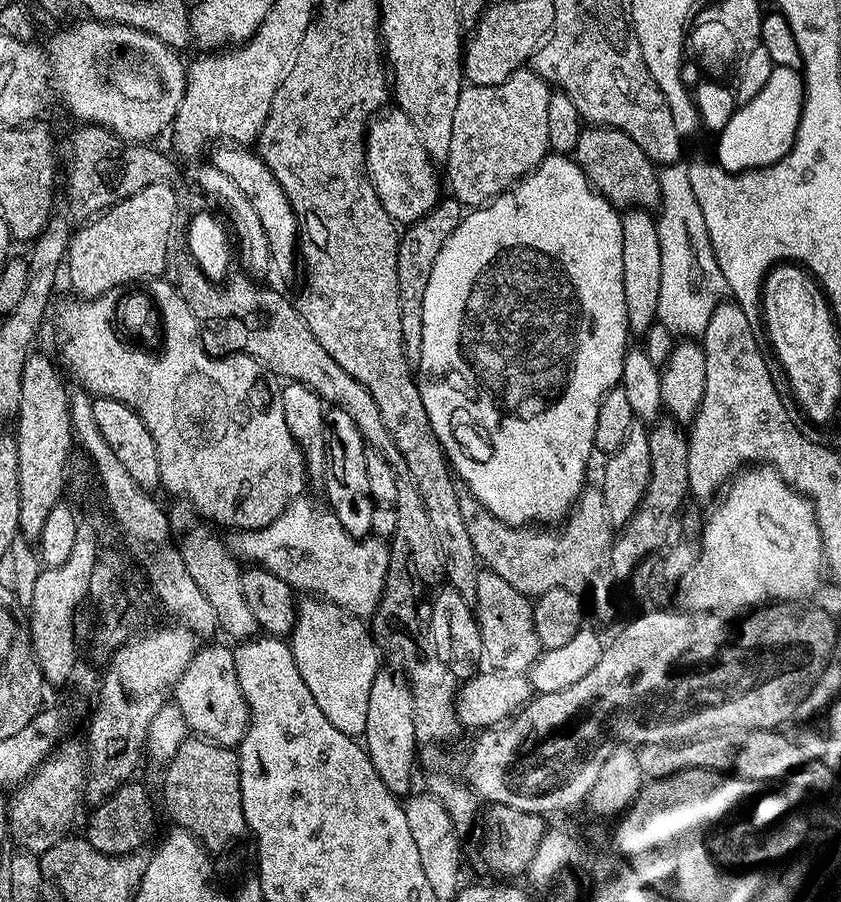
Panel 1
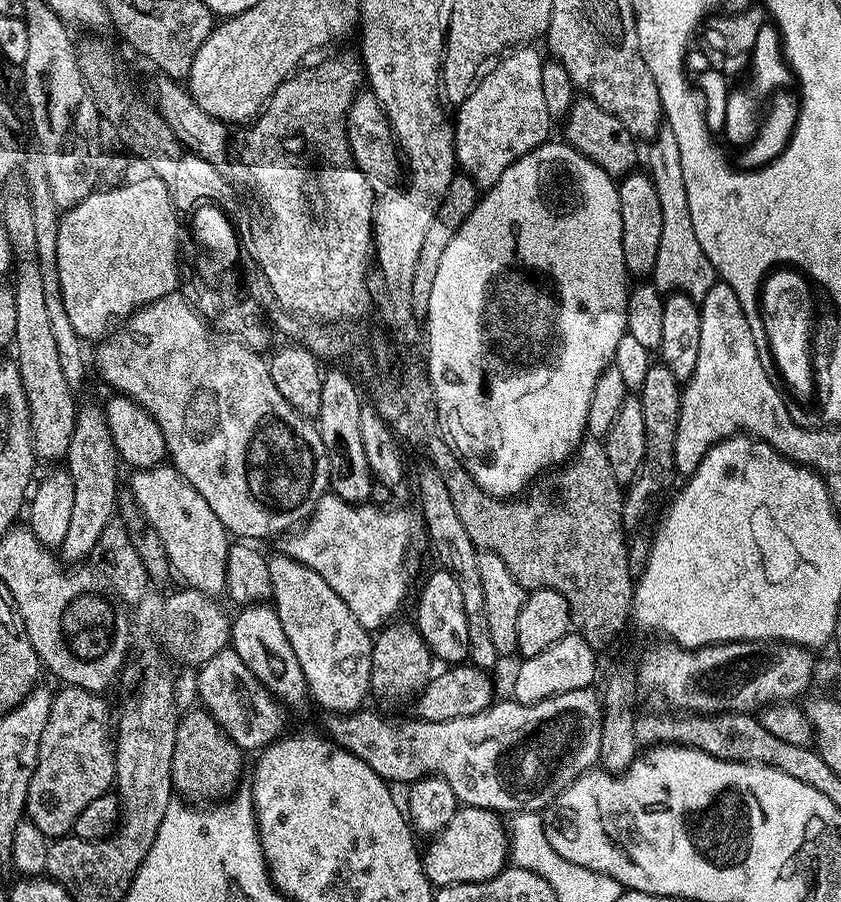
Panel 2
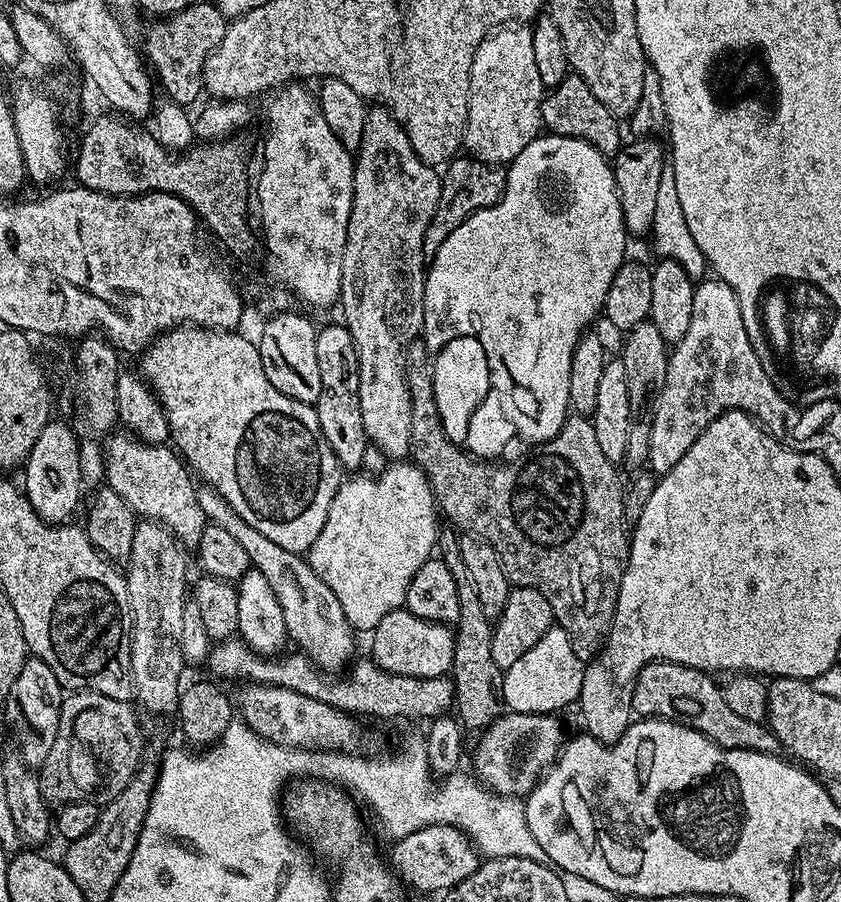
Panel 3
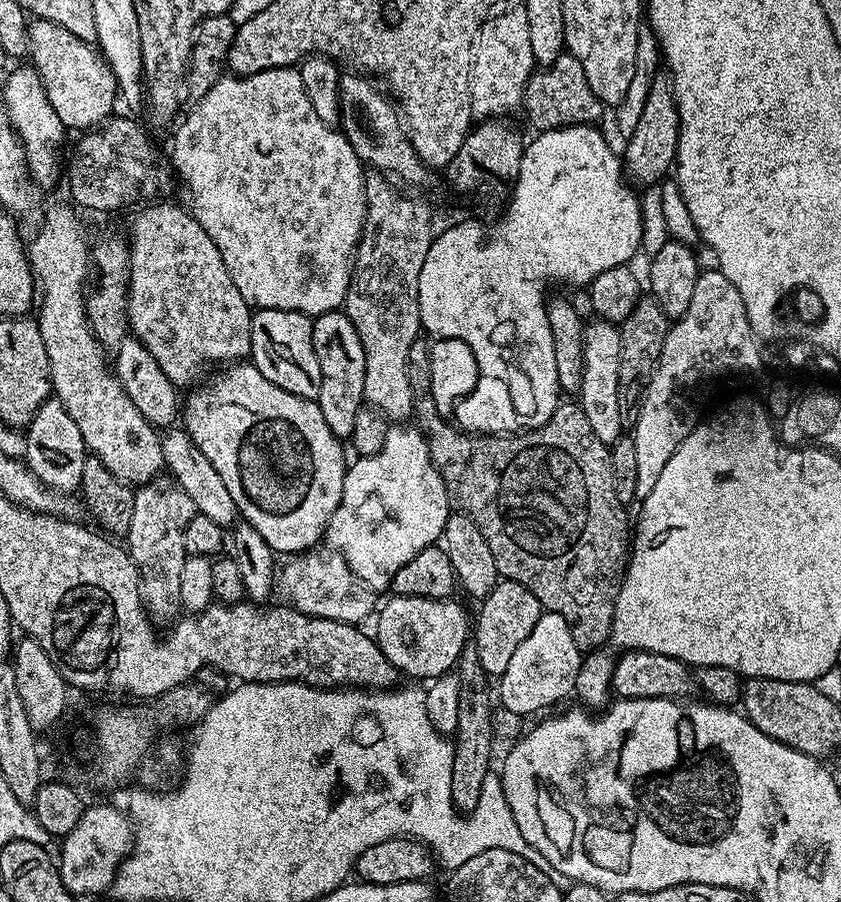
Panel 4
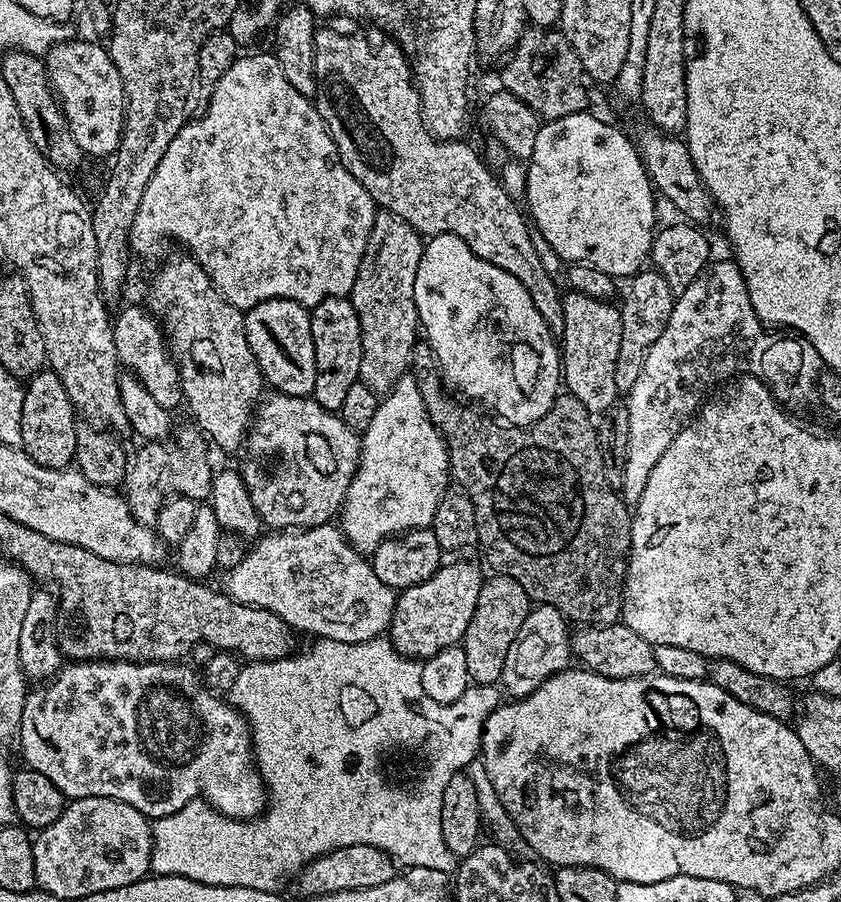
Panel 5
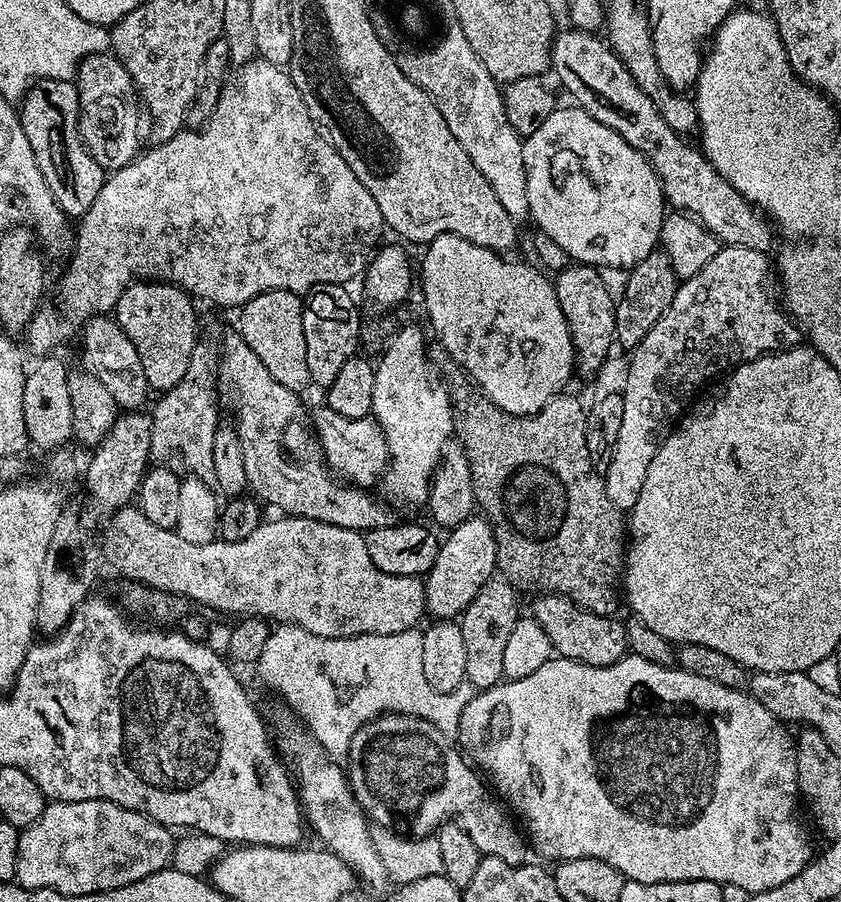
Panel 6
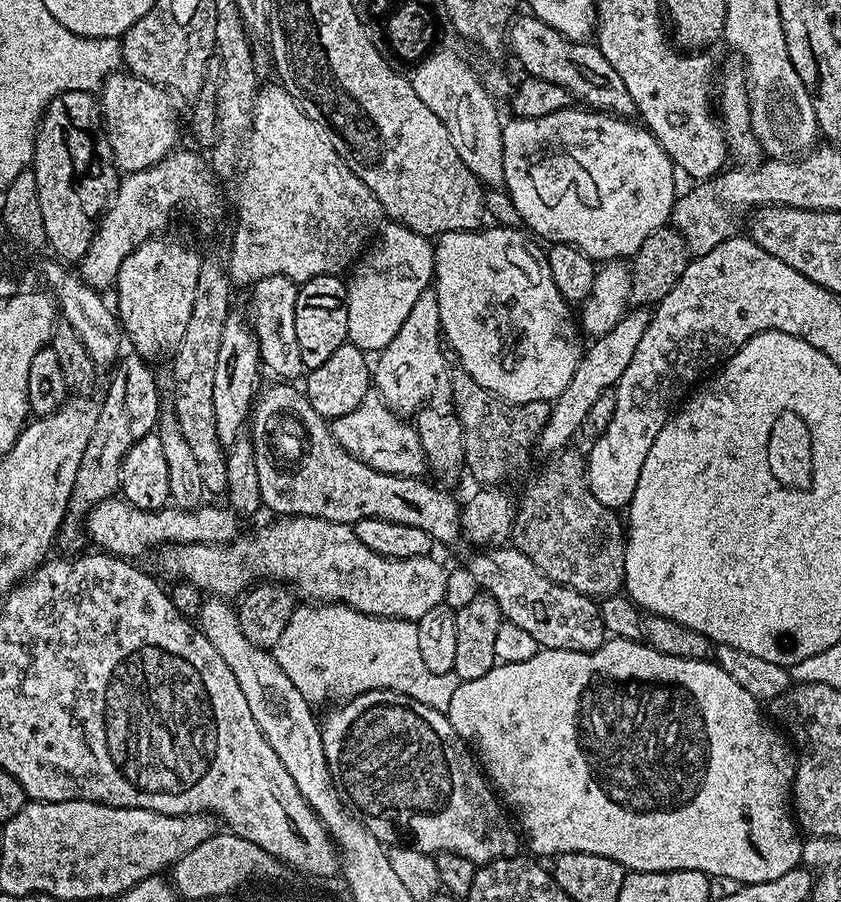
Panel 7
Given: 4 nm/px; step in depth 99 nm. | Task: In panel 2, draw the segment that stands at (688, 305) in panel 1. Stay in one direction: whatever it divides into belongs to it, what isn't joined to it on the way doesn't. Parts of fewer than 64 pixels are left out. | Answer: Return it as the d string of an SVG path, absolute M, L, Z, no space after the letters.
M667 126L661 127L647 148L646 171L654 182L654 190L658 190L658 202L662 202L662 236L651 279L661 293L684 292L691 300L699 302L704 299L710 286L717 283L718 277L710 258L706 258L702 246L698 246L698 238L694 238L694 226L690 222L690 212L686 206L686 184L682 182L682 162L678 155L678 141L674 138L674 130Z

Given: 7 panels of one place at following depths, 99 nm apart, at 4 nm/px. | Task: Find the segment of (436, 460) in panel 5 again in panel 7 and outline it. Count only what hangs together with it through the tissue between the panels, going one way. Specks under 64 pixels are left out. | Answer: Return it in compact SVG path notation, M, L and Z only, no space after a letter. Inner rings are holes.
M427 290L418 295L398 334L390 344L378 352L374 360L374 388L397 416L415 417L440 387L445 387L449 361L444 361L438 298L435 291ZM440 344L441 348L440 349Z

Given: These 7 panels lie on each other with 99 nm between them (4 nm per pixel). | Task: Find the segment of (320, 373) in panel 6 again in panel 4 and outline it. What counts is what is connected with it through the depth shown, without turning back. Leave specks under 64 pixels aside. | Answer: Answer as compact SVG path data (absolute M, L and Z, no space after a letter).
M342 310L324 312L312 320L314 354L318 354L318 366L322 370L322 386L316 395L316 403L326 418L333 434L341 442L347 441L354 430L354 418L365 403L366 354L362 350L362 338L354 330L354 322Z

